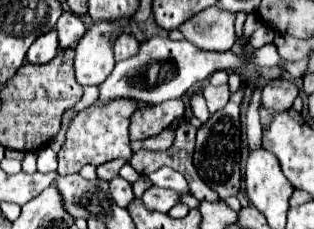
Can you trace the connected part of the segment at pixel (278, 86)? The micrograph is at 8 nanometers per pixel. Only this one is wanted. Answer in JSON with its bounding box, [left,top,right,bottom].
[260,78,298,128]

